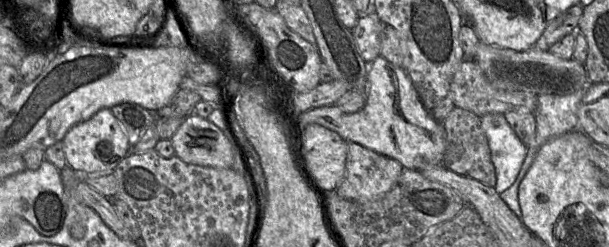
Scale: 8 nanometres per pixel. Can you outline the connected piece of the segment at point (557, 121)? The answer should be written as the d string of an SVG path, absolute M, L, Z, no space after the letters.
M590 81L582 88L576 92L573 92L568 95L543 95L539 96L537 100L537 108L534 112L534 116L536 118L536 136L533 139L532 144L528 144L528 151L526 158L523 162L523 165L520 169L520 172L513 183L508 189L500 193L500 197L502 200L508 205L508 207L520 217L520 206L518 201L518 188L519 185L526 175L528 169L530 168L538 149L551 138L560 136L568 131L578 129L578 108L580 102L585 95L588 87L593 84Z

